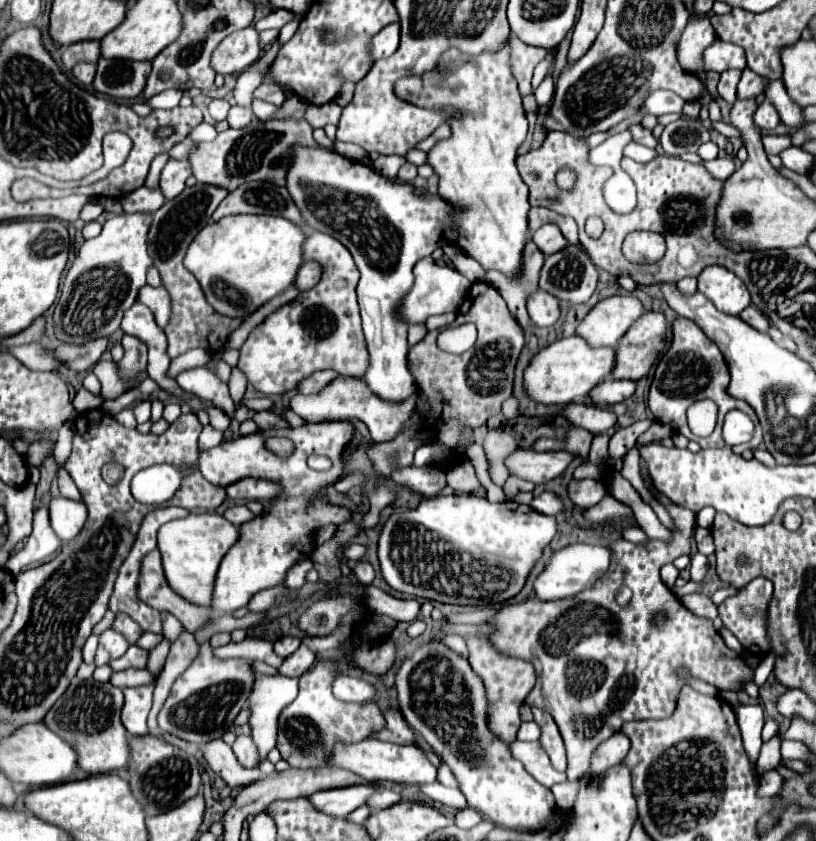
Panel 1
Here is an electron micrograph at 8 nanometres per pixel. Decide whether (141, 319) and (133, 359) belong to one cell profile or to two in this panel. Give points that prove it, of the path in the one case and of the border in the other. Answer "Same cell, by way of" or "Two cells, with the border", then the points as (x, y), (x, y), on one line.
Two cells, with the border (124, 334), (133, 335), (133, 337), (141, 339), (141, 341), (145, 343), (145, 345), (148, 347), (148, 367), (146, 375)

